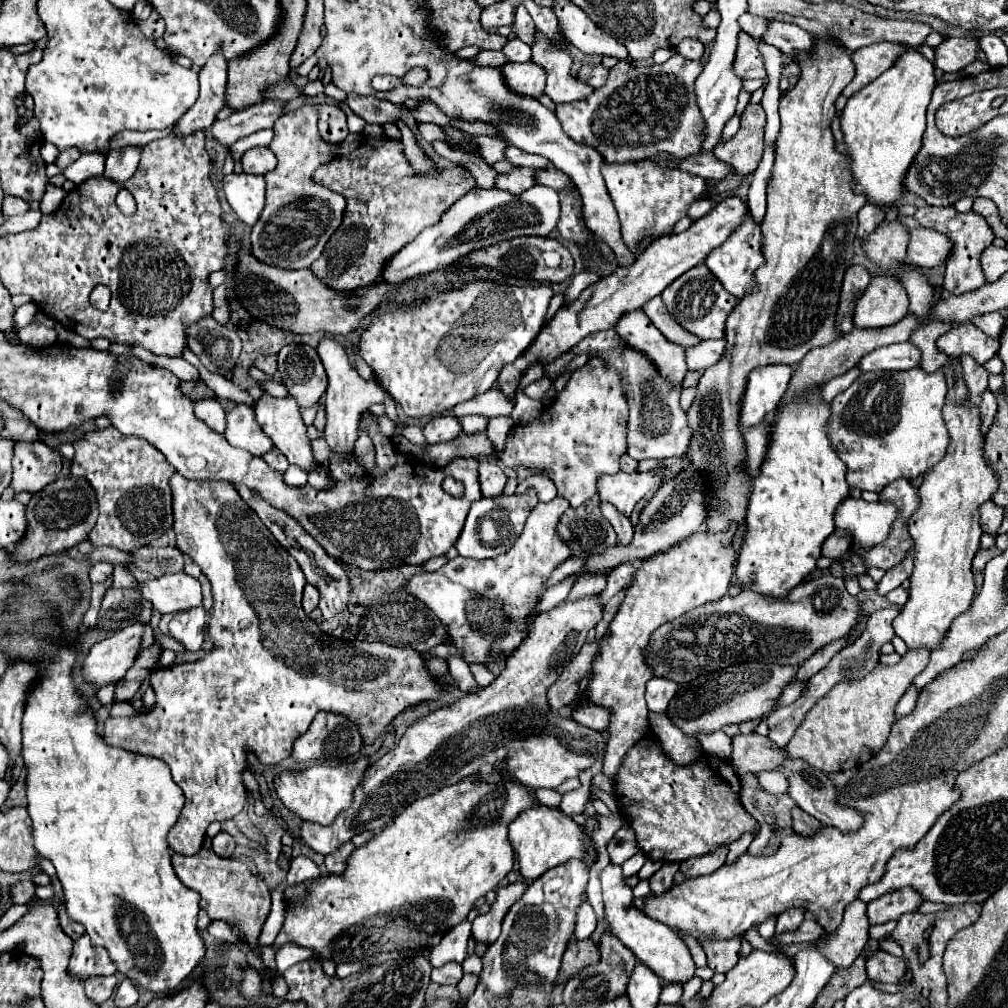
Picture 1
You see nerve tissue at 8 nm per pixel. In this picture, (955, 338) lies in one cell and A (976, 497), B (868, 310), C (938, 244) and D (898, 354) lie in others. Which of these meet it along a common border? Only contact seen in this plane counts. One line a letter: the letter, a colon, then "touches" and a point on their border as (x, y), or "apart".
A: touches (942, 350)
B: apart
C: apart
D: apart

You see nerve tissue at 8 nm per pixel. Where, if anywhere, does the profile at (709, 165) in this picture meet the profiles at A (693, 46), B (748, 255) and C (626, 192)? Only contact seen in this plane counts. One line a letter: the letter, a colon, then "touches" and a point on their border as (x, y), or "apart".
A: apart
B: apart
C: touches (690, 173)

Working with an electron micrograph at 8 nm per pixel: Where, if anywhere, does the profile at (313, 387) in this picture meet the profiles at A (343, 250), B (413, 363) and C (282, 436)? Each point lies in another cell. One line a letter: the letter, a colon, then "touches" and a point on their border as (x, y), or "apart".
A: apart
B: apart
C: touches (295, 401)

